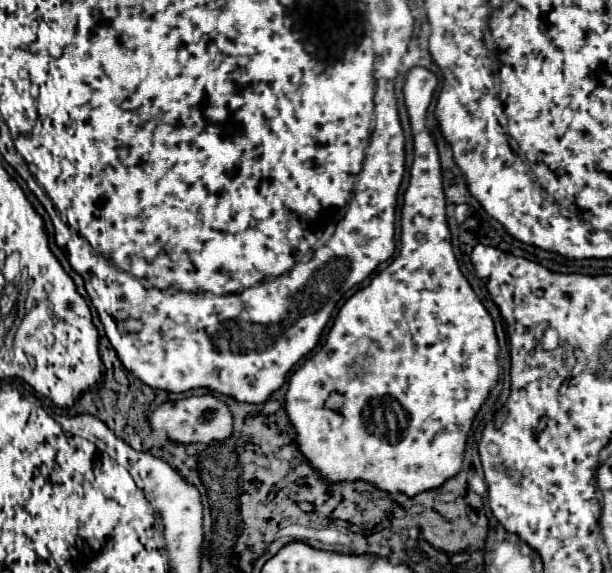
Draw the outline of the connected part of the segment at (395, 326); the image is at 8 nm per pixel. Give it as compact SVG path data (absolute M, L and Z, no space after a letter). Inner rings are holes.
M412 67L406 75L406 81L404 81L404 101L406 101L406 109L410 115L410 127L412 127L412 135L414 135L414 163L410 169L410 183L408 183L408 189L404 193L404 203L402 203L402 233L400 233L402 249L400 249L400 255L392 261L392 265L388 265L378 275L374 275L374 279L370 281L368 287L362 287L360 291L356 291L342 305L342 309L338 311L338 315L334 319L334 325L330 327L330 331L326 335L326 343L322 345L322 349L316 355L312 355L300 369L296 369L294 375L290 377L290 383L288 383L286 411L288 411L290 423L294 425L296 435L298 435L298 447L300 447L302 455L330 483L362 479L362 481L368 481L384 491L404 491L406 495L416 495L416 493L422 493L426 489L440 487L446 479L454 477L462 469L462 453L466 447L466 437L468 437L468 431L472 427L474 415L482 407L482 403L488 399L488 393L498 379L498 363L496 363L498 339L494 333L494 323L492 323L492 317L488 315L488 311L484 309L484 305L480 303L480 299L474 295L470 283L460 273L458 261L454 257L451 233L446 218L446 199L444 199L444 191L442 191L442 171L440 171L438 151L436 151L436 145L426 129L426 111L428 111L428 105L432 101L436 85L438 85L436 75L424 67ZM356 365L360 367L362 373L356 373L356 369L354 369Z

